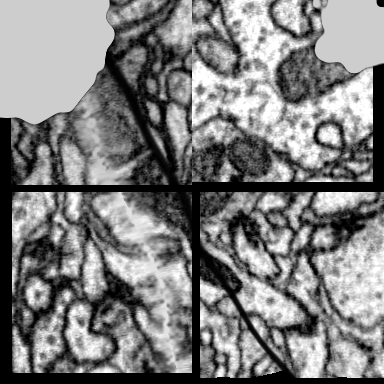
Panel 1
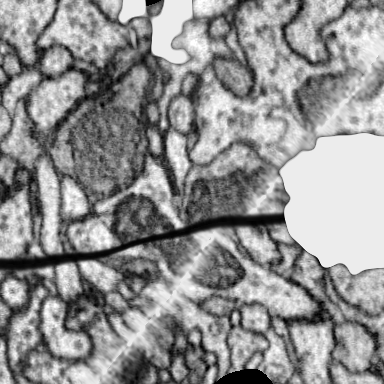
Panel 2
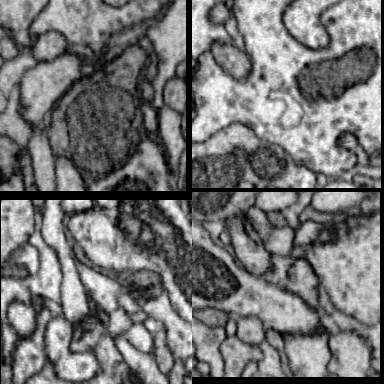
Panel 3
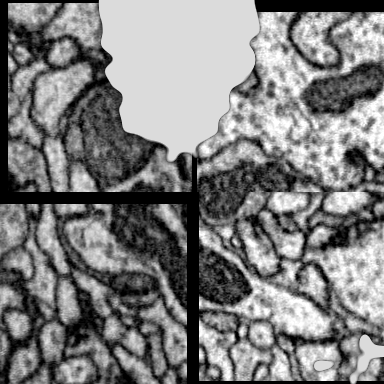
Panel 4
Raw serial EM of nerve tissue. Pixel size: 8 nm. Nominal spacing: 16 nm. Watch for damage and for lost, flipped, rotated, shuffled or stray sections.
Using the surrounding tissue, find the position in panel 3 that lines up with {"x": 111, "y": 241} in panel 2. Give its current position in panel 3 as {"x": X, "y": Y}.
{"x": 113, "y": 237}

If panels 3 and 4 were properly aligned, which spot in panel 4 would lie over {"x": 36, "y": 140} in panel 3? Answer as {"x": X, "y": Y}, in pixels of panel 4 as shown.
{"x": 51, "y": 145}

